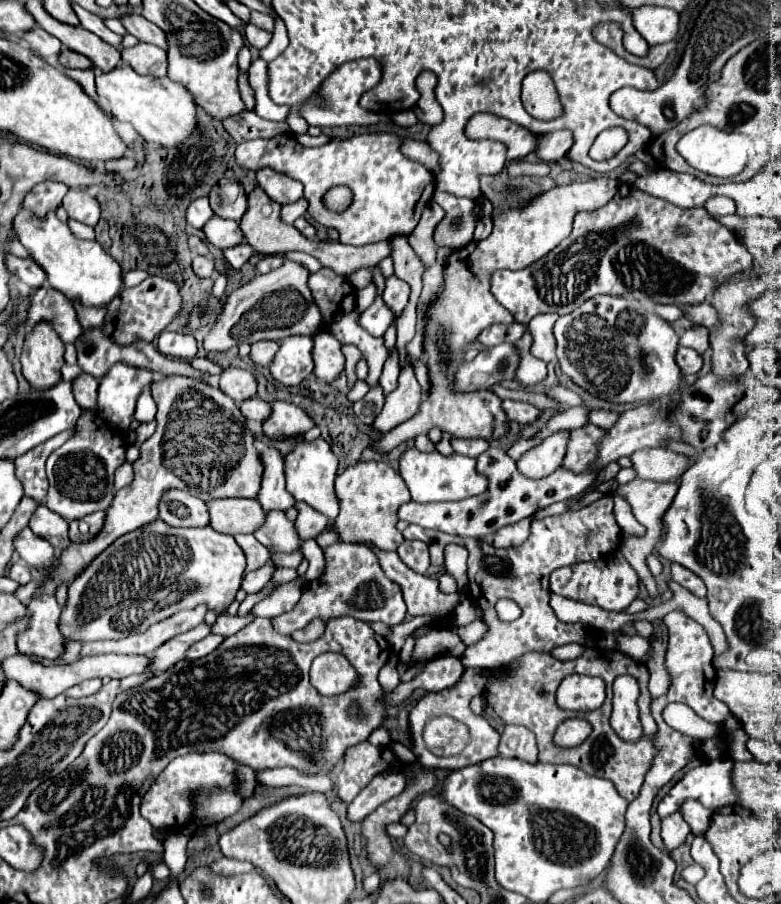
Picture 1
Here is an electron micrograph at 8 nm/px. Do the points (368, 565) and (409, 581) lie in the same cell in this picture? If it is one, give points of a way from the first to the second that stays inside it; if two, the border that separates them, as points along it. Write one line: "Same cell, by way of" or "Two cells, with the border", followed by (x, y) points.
Two cells, with the border (371, 549), (378, 556), (381, 568), (383, 568), (385, 574), (393, 582), (399, 584), (400, 589), (403, 591), (407, 613)

